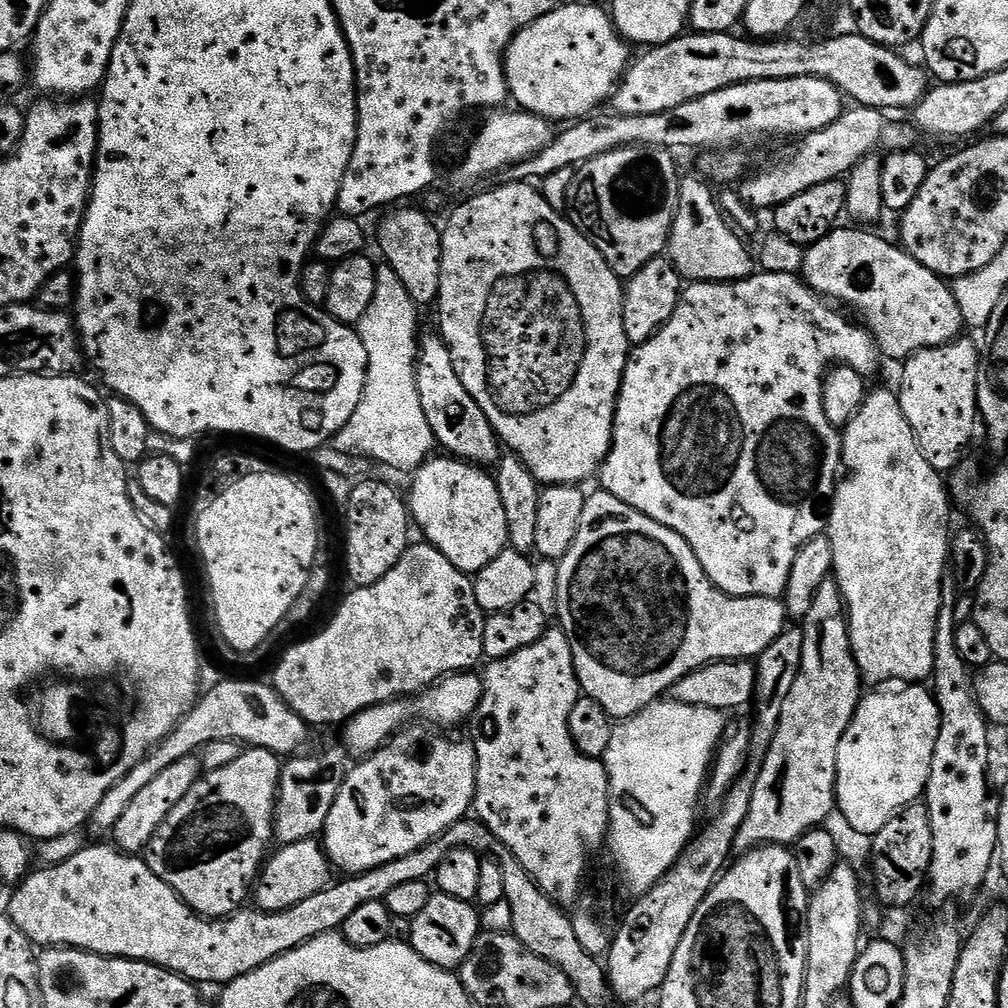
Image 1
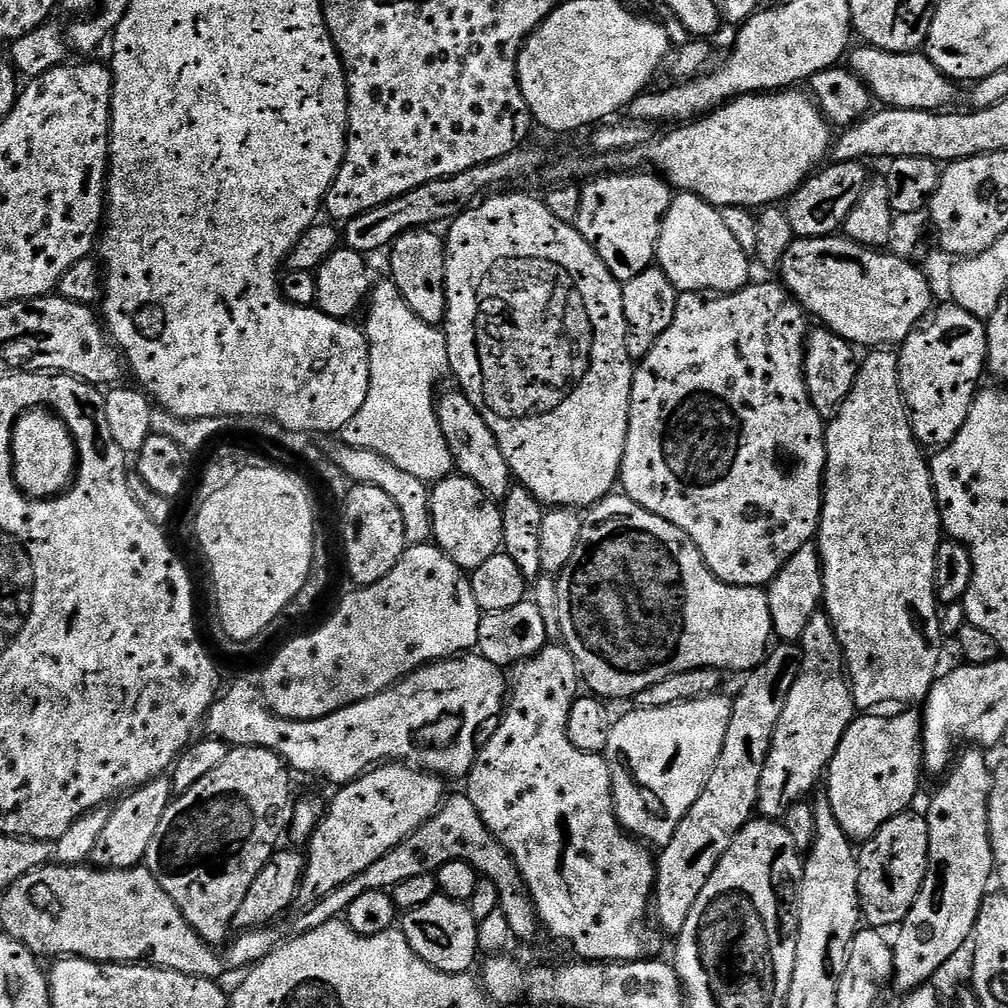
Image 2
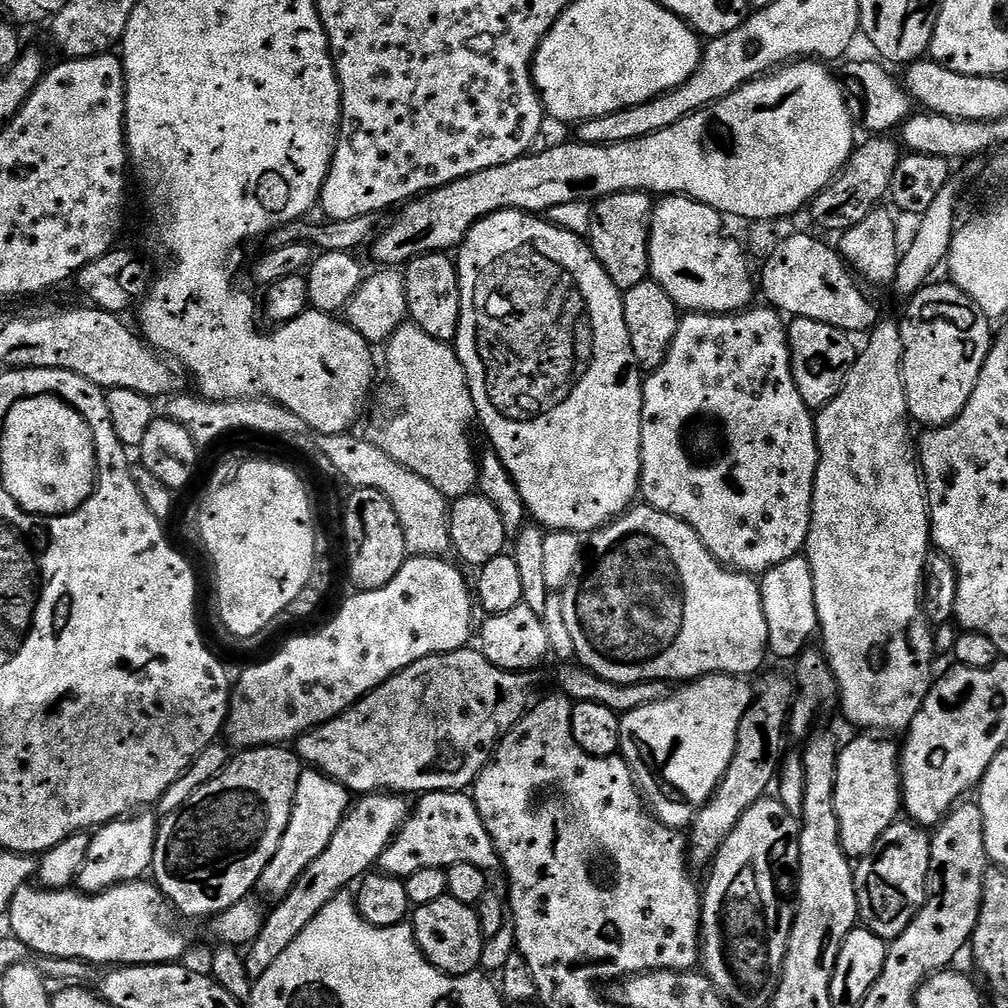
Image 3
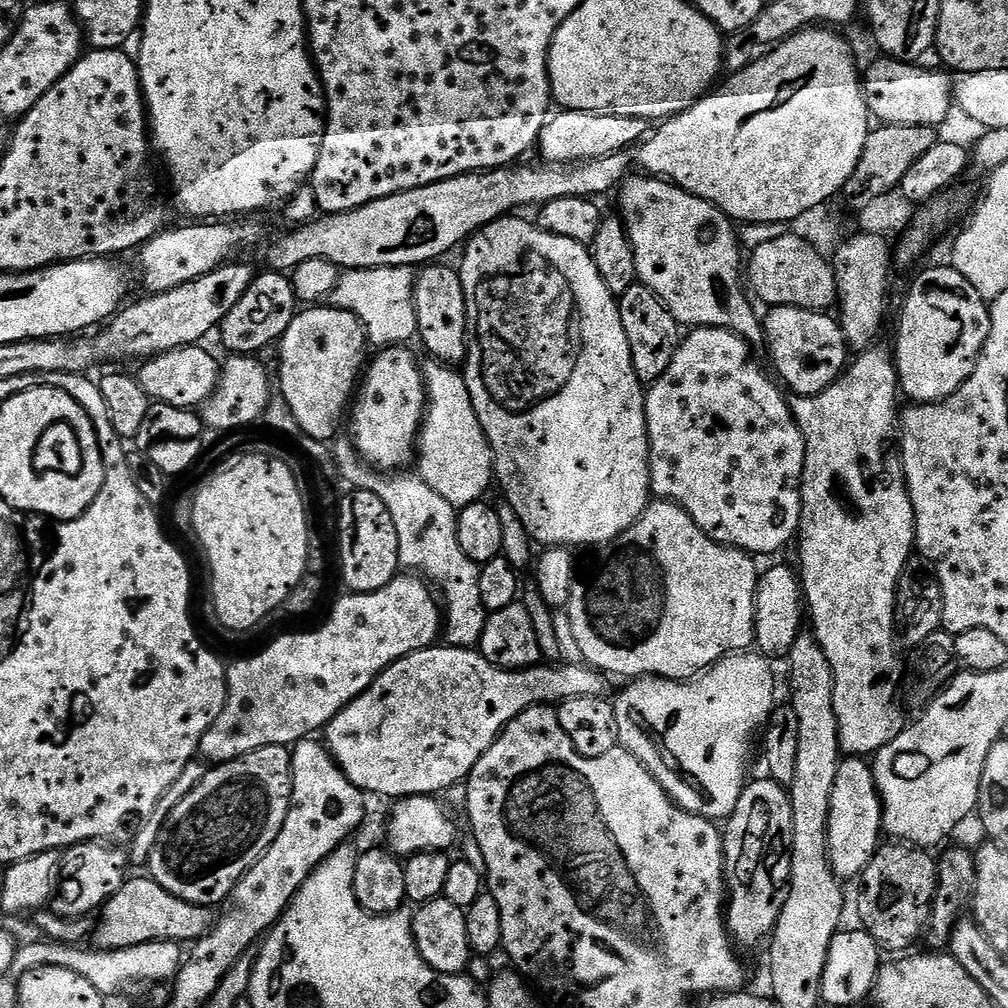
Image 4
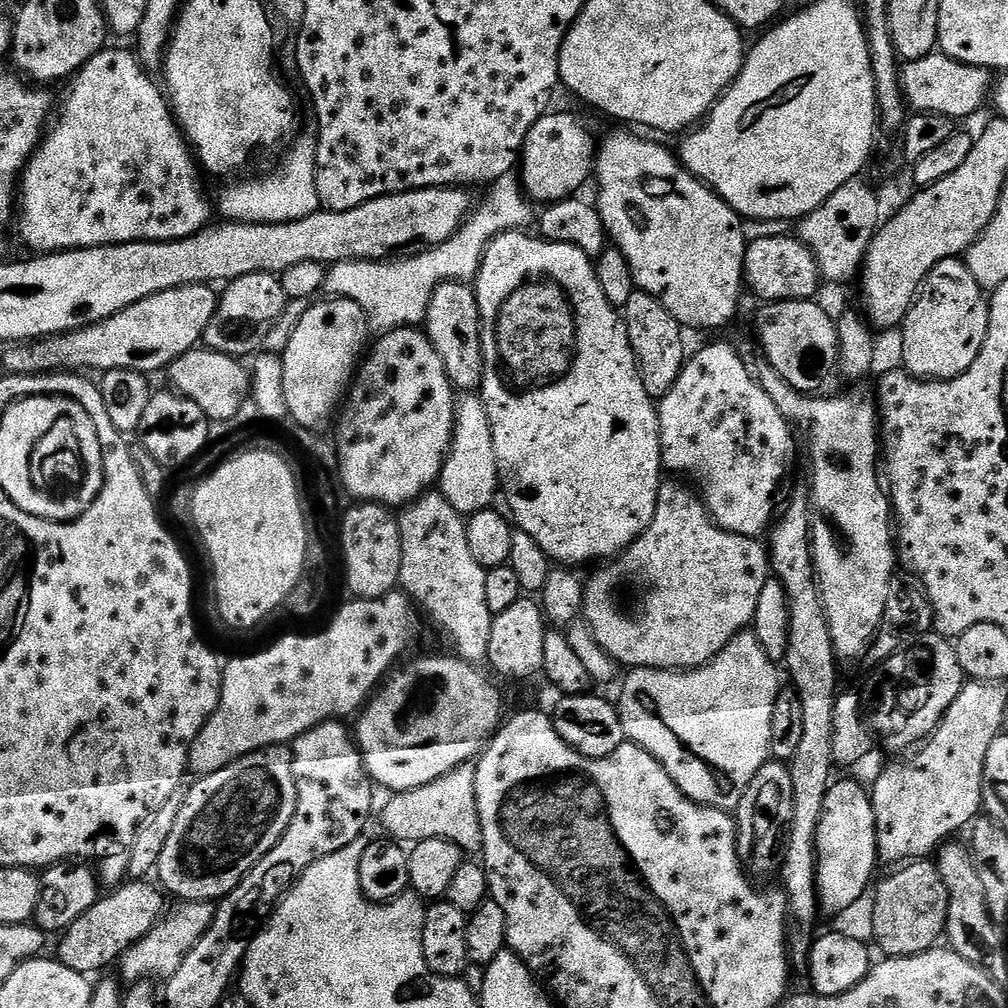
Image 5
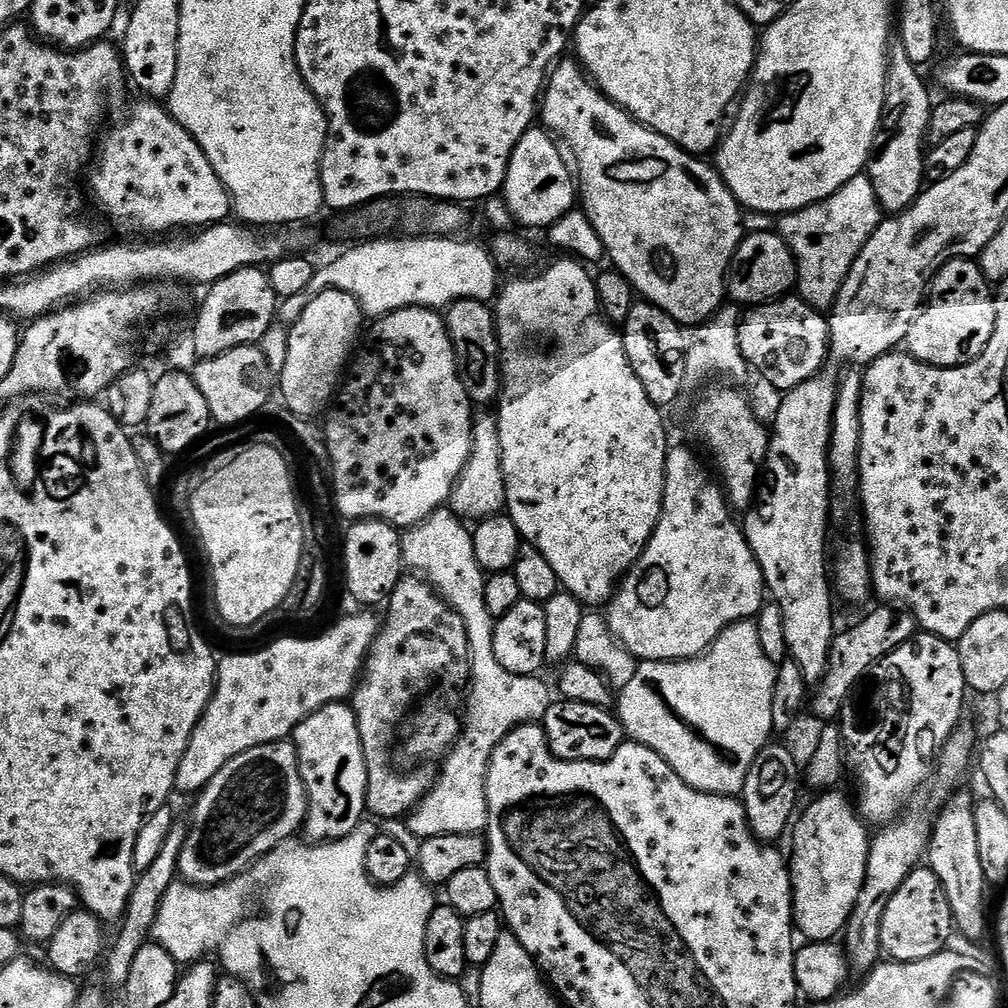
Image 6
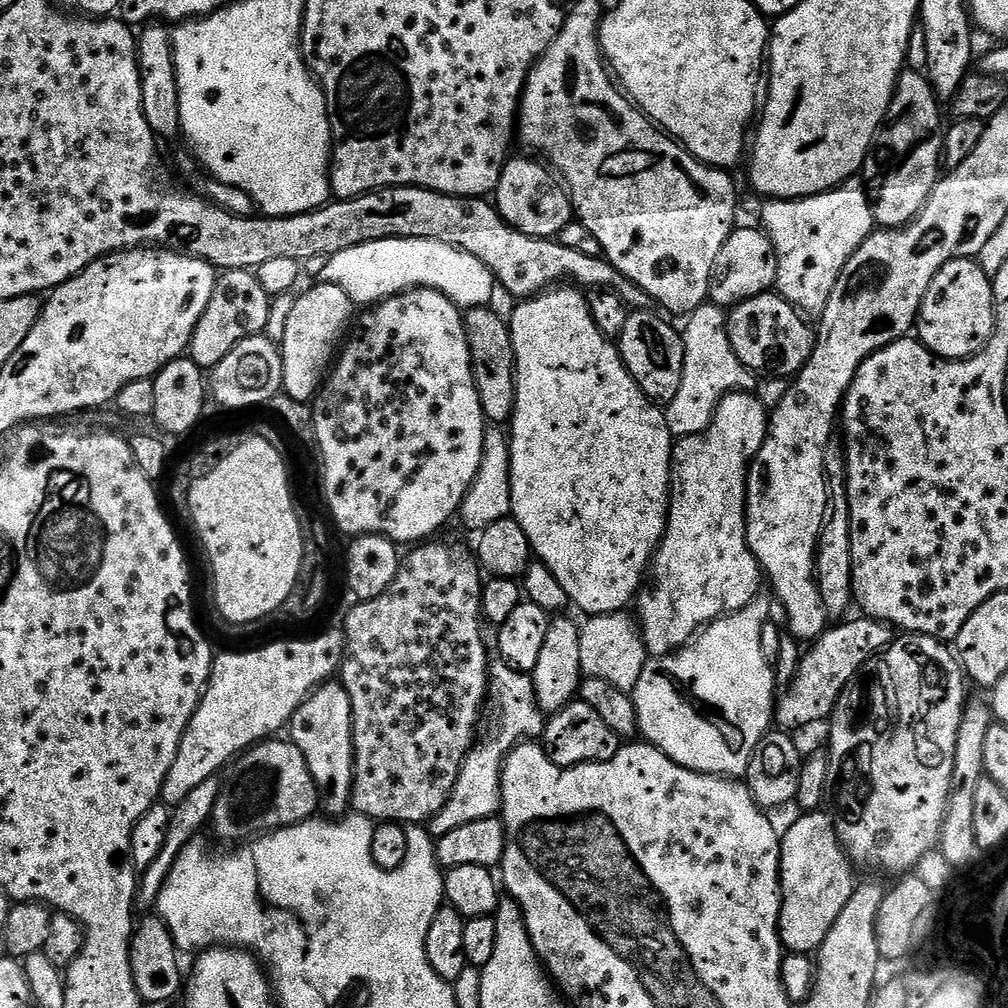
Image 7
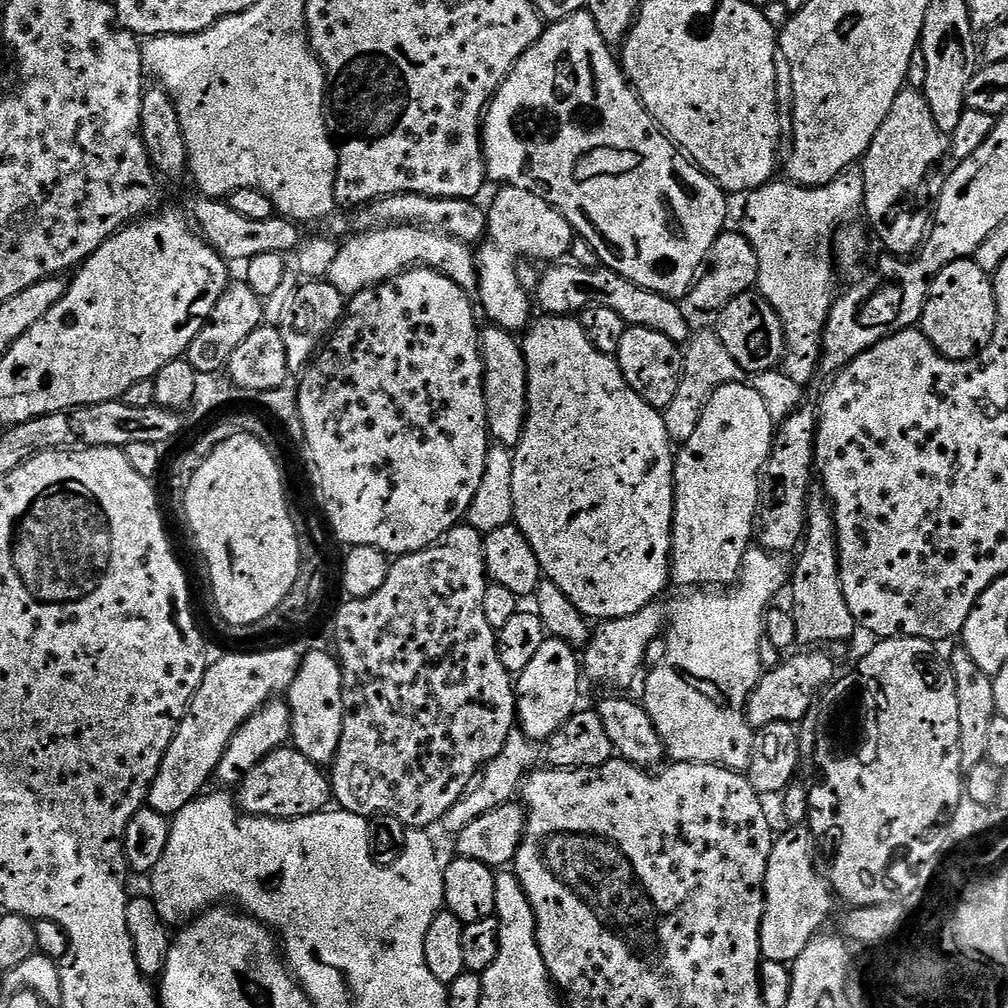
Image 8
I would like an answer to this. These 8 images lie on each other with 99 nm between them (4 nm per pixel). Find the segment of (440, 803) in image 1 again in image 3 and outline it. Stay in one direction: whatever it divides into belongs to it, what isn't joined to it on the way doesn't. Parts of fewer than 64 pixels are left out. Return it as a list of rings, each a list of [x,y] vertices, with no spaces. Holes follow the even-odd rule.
[[[368,794],[349,807],[344,821],[334,830],[334,838],[330,838],[330,846],[318,854],[314,862],[298,878],[283,900],[275,905],[271,913],[267,913],[264,926],[258,938],[247,945],[244,956],[244,968],[248,975],[258,978],[278,962],[282,950],[310,926],[312,919],[322,911],[336,896],[345,891],[347,884],[355,885],[369,870],[377,867],[380,855],[387,850],[388,845],[400,831],[401,824],[410,815],[410,804],[400,794]]]

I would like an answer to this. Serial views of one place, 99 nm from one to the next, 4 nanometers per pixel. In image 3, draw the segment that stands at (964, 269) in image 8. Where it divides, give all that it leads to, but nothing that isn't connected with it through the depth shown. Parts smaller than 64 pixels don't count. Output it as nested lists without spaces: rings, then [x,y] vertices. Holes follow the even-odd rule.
[[[936,283],[925,284],[911,296],[907,301],[908,309],[904,312],[904,320],[899,321],[904,347],[904,389],[908,415],[915,423],[917,420],[918,423],[925,424],[923,427],[928,430],[942,428],[958,418],[958,414],[962,414],[966,402],[970,402],[970,394],[974,394],[974,386],[982,374],[982,366],[994,339],[993,325],[966,293],[958,290],[954,283]]]

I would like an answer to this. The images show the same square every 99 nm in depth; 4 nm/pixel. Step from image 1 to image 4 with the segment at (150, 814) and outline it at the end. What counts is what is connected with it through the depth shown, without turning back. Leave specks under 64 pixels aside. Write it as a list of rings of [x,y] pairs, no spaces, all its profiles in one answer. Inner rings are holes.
[[[85,842],[76,844],[63,853],[56,890],[50,901],[51,911],[65,920],[79,920],[103,908],[105,902],[123,886],[126,879],[124,871],[130,868],[130,860],[116,848],[108,848],[104,842]]]

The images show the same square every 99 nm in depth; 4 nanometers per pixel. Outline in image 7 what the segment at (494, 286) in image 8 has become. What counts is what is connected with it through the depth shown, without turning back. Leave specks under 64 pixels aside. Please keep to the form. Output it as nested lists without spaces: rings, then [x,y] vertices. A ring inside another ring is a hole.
[[[509,159],[500,175],[494,203],[502,219],[514,230],[526,236],[556,238],[566,225],[573,223],[572,202],[557,177],[543,163],[540,164],[532,160]]]

